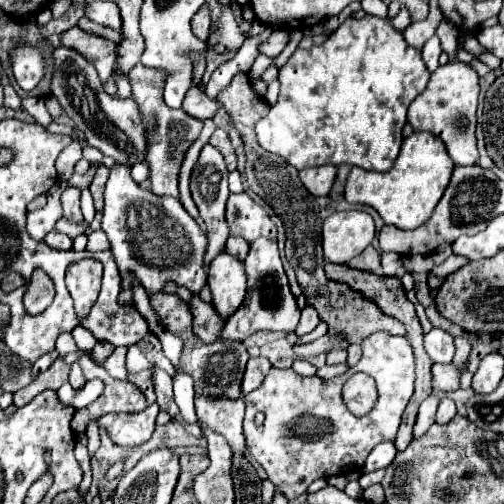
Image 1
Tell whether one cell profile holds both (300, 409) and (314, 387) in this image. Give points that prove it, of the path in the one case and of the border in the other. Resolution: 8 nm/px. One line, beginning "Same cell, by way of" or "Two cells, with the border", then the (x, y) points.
Same cell, by way of (309, 400)

